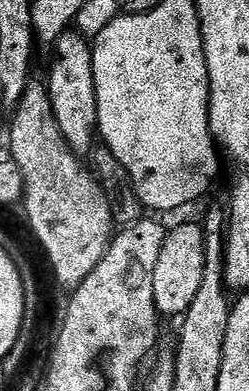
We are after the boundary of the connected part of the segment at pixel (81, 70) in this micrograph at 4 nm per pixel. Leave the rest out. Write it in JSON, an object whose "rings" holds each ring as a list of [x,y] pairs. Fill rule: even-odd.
{"rings":[[[71,29],[56,40],[52,54],[54,60],[50,63],[48,86],[52,109],[56,113],[56,125],[75,155],[89,156],[96,146],[96,136],[99,134],[94,52],[87,36]]]}

